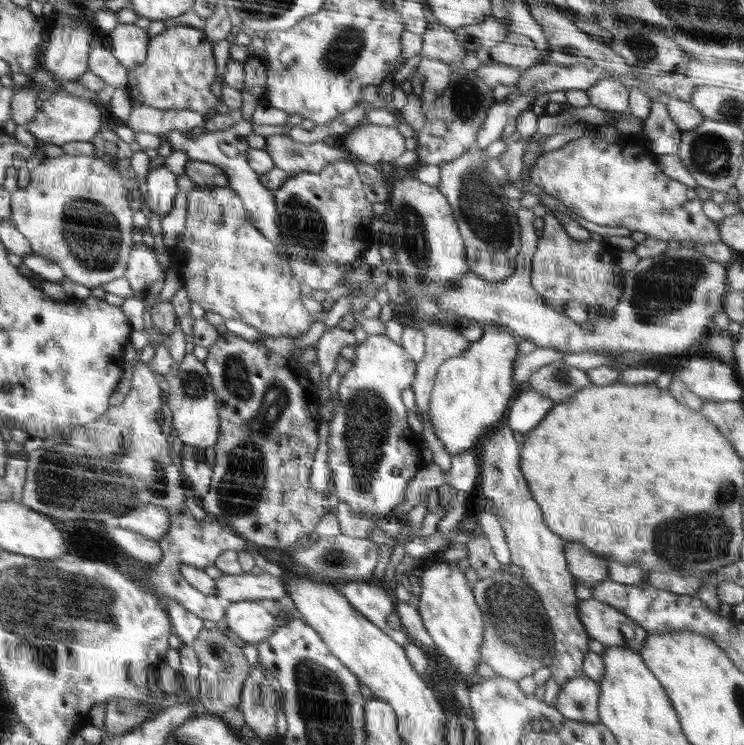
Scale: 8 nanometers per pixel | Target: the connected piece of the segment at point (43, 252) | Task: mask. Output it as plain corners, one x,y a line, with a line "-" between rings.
64,153
62,156
44,159
29,171
28,180
28,186
20,187
12,193
12,214
9,218
28,239
35,254
55,262
62,268
66,278
89,289
125,276
134,246
132,234
136,232
133,226
134,212
125,191
125,175
94,155

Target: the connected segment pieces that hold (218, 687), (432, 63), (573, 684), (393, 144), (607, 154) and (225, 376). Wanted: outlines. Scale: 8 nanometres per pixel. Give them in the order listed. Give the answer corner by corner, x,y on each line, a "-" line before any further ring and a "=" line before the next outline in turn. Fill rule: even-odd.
204,627
190,645
199,660
199,693
196,695
205,714
222,714
229,708
238,706
244,681
253,669
244,653
242,645
228,632
214,627
=
423,58
417,67
422,79
423,92
421,104
423,110
432,109
434,102
445,93
451,77
452,68
445,62
=
573,678
560,687
554,705
566,720
596,724
599,722
599,696
600,687
596,680
=
365,123
357,125
352,131
342,138
343,146
349,150
349,154
355,160
360,160
366,164
378,167
378,164
385,162
392,163
406,151
404,143
405,136
394,127
387,127
378,124
=
586,134
584,137
579,137
575,140
569,141
561,148
541,154
535,161
534,166
531,168
530,175
531,181
534,182
538,188
542,188
546,194
550,194
550,196
554,196
556,200
560,200
560,202
562,202
564,206
570,208
574,214
577,214
590,222
601,224
602,226
623,226
624,228
628,228
630,231
643,232
647,236
653,236
655,239
660,239
666,242
669,240
676,240
683,245
695,246
696,244
700,244
709,247
712,243
720,243
722,241
719,226
704,214
702,209
703,201
698,197
698,195
696,195
696,192
694,191
695,188
688,187
683,183
668,177
665,173
662,173
654,154
640,160
640,158
627,154
626,151
624,151
616,142
608,144
608,142
602,141
602,139
597,136
=
223,331
218,340
212,346
209,346
208,355
203,363
207,368
215,391
220,424
217,443
213,446
216,451
216,466
212,468
213,474
208,492
202,495
202,509
206,513
217,516
219,520
248,542
280,549
292,546
292,544
296,545
298,540
302,540
306,534
310,534
315,530
318,521
328,512
328,504
322,497
323,492
314,492
314,489
310,487
310,480
308,480
310,479
310,470
318,447
316,436
318,419
320,418
318,408
322,405
319,400
320,392
318,387
306,377
292,359
284,359
280,355
268,351
268,348
262,343
250,342
226,331

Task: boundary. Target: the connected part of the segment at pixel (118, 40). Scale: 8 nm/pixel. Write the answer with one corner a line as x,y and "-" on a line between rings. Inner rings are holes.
119,23
110,32
107,40
113,55
127,70
146,60
150,39
147,32
134,23

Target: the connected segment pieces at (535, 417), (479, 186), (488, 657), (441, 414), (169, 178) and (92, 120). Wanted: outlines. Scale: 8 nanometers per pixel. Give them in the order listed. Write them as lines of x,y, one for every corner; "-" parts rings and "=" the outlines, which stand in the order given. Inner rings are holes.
527,390
519,394
508,412
506,424
524,436
547,416
547,412
555,405
553,400
546,398
535,390
=
470,148
454,160
439,164
440,182
437,189
446,197
454,220
458,225
460,236
466,247
466,262
469,270
484,280
497,283
506,280
516,270
515,258
521,248
521,230
516,215
517,201
507,199
502,192
507,184
488,171
484,164
485,148
=
483,498
478,503
480,514
477,520
483,534
491,544
494,556
501,562
502,570
488,579
471,584
475,601
482,611
483,643
479,648
481,659
491,666
496,675
518,681
530,676
539,668
549,667
555,655
555,636
543,607
541,598
524,578
511,576
507,570
511,562
504,531
494,515
494,505
490,499
=
487,325
482,337
458,356
447,358
435,376
428,405
429,421
436,438
454,456
476,447
504,416
515,385
513,364
520,356
519,338
508,327
=
163,164
149,169
147,173
148,201
145,201
154,214
165,216
174,206
174,200
179,191
176,175
=
66,91
53,93
49,100
43,102
34,119
25,125
26,129
36,139
56,144
56,146
74,141
91,141
98,134
98,131
106,126
97,103
92,102
92,100
86,100
86,98
67,94

